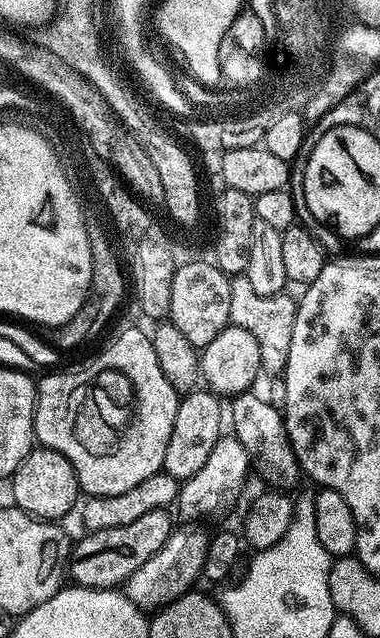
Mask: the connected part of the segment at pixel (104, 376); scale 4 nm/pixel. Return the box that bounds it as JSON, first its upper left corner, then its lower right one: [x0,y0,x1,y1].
[33,329,179,497]

